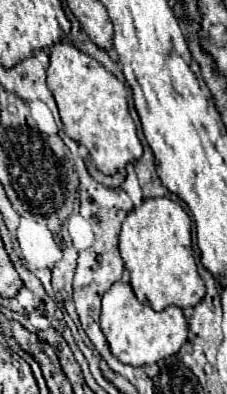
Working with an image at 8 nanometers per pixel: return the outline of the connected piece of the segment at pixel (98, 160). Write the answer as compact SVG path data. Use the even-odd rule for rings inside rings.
M68 42L54 44L46 72L48 88L58 104L64 132L88 148L92 164L102 174L112 176L116 172L124 172L128 164L134 164L142 156L142 144L128 112L126 88L114 74Z

